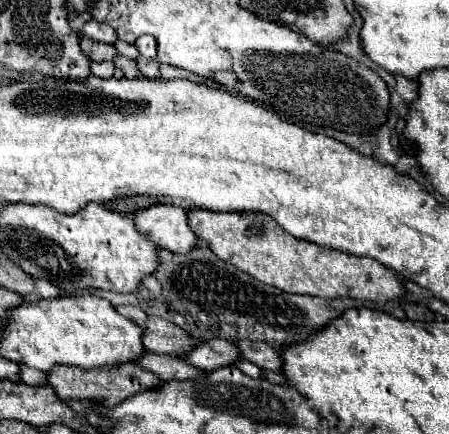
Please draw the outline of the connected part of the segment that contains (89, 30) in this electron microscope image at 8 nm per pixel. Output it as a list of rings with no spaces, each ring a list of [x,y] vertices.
[[[90,19],[88,23],[84,23],[84,27],[80,29],[80,33],[82,33],[82,37],[88,37],[88,39],[92,37],[92,39],[104,41],[104,43],[116,43],[116,39],[118,39],[118,35],[116,35],[116,31],[112,27],[102,25],[102,23],[94,21],[94,19]]]

